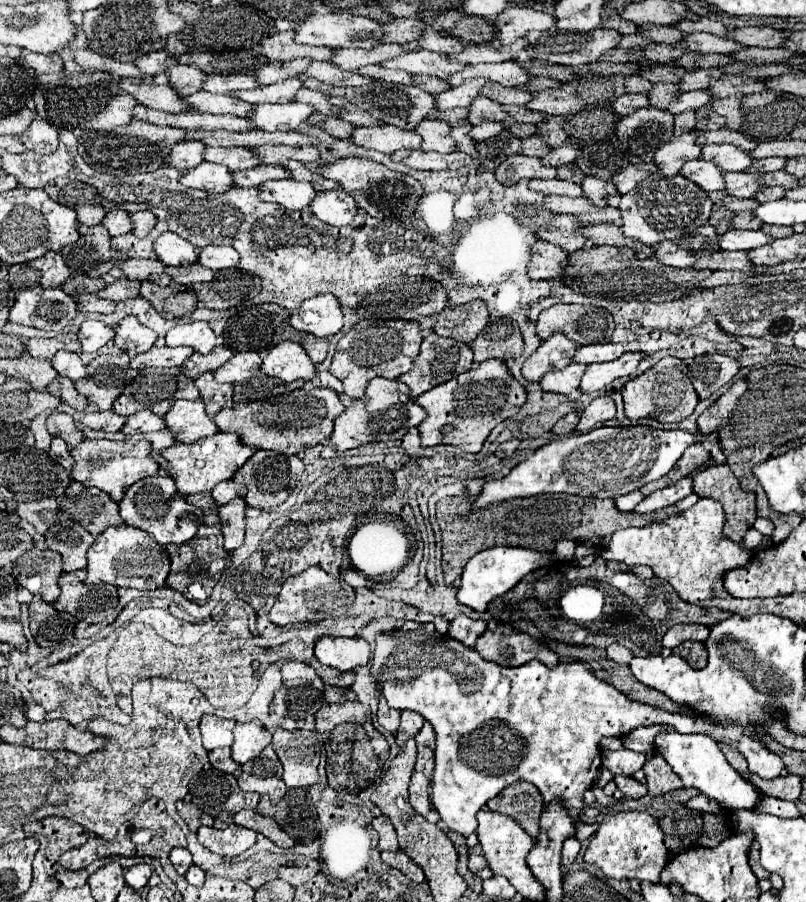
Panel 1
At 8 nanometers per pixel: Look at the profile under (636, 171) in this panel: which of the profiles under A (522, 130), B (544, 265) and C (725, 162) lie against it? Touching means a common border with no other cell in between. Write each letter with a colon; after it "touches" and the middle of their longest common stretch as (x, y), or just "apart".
A: apart
B: apart
C: apart

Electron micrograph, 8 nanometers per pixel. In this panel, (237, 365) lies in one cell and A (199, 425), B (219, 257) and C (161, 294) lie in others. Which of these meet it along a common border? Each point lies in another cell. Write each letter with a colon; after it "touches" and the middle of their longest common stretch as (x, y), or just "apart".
A: apart
B: apart
C: apart

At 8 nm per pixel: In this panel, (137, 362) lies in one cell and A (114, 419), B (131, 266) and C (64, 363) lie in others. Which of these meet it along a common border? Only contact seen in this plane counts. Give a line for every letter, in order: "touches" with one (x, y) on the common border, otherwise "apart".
A: apart
B: apart
C: apart

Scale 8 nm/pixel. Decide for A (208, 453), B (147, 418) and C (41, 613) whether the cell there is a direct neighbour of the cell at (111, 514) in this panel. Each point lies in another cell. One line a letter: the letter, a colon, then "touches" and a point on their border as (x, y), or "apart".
A: apart
B: apart
C: apart

